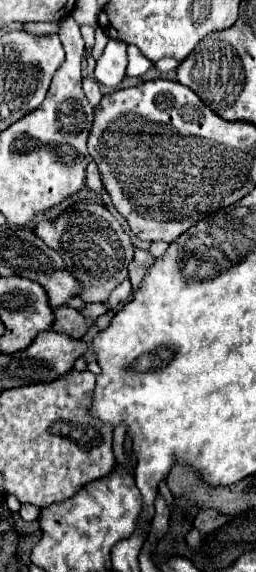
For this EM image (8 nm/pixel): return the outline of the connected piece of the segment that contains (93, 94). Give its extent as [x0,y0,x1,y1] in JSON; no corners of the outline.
[83,78,101,106]

